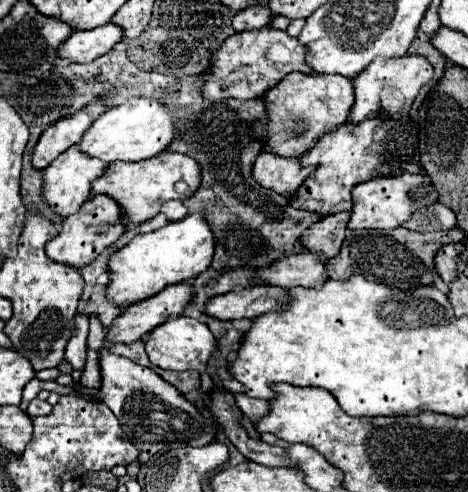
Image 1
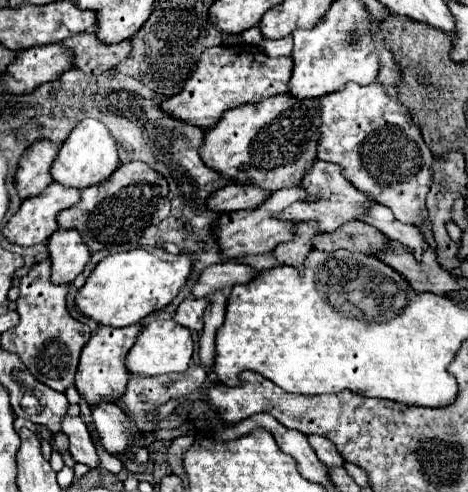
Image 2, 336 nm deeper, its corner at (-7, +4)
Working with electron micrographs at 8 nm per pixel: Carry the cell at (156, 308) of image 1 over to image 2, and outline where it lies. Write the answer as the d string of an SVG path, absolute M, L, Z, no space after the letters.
M133 324L133 326L125 326L125 328L99 326L95 336L91 336L89 342L85 344L85 348L81 352L77 374L75 374L75 388L79 390L81 398L91 408L99 406L101 402L115 404L117 400L123 398L125 388L127 388L127 380L129 380L129 372L125 368L125 356L129 352L129 348L133 346L139 330L141 330L141 324Z

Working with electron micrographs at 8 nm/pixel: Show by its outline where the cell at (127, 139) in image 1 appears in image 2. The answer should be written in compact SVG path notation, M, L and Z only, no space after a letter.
M87 118L83 122L79 122L69 136L65 138L61 150L57 152L55 162L51 164L51 178L67 188L87 188L93 186L97 182L103 182L105 178L111 176L111 172L117 170L119 166L119 158L117 158L117 144L111 138L111 134L107 132L107 128L103 124L99 124L99 120Z

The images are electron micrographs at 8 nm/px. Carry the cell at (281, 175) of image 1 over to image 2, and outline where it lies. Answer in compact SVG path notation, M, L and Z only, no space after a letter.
M227 184L225 188L217 190L207 198L207 210L227 214L227 212L237 212L237 210L251 210L259 206L271 192L261 190L259 186L253 184Z

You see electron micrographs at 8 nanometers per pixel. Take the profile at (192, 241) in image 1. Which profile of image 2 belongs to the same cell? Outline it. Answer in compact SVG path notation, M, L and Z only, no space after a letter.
M137 248L105 256L87 276L75 296L81 314L103 326L125 328L139 324L151 312L163 310L187 282L191 272L191 254L167 254L163 248Z

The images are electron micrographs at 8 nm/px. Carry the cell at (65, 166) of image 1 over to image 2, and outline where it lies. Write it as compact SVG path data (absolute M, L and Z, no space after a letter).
M57 182L49 184L39 196L33 196L33 198L27 198L23 200L21 208L11 216L11 220L5 224L5 228L1 230L1 234L13 242L13 244L19 244L19 246L33 246L33 244L43 244L47 242L47 238L57 230L57 220L55 216L65 210L65 208L71 208L79 202L79 194L81 190L75 190L75 188L65 188L65 186L59 186Z

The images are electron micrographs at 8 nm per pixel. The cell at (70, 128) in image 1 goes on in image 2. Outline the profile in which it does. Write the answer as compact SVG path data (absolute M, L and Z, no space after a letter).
M37 140L23 152L15 172L17 194L23 200L41 194L53 182L49 168L57 152L59 152L59 146L49 140Z

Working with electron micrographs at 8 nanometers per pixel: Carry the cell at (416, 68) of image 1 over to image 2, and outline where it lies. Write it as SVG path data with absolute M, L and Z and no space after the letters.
M377 82L367 86L347 84L343 90L319 98L323 132L317 142L317 158L341 166L353 186L387 206L397 220L423 228L425 196L431 188L433 154L403 106L391 100Z

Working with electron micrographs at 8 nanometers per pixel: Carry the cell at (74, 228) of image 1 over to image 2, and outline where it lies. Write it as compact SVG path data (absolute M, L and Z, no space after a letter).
M57 230L47 240L49 260L51 260L51 282L71 284L89 262L91 254L77 230Z

